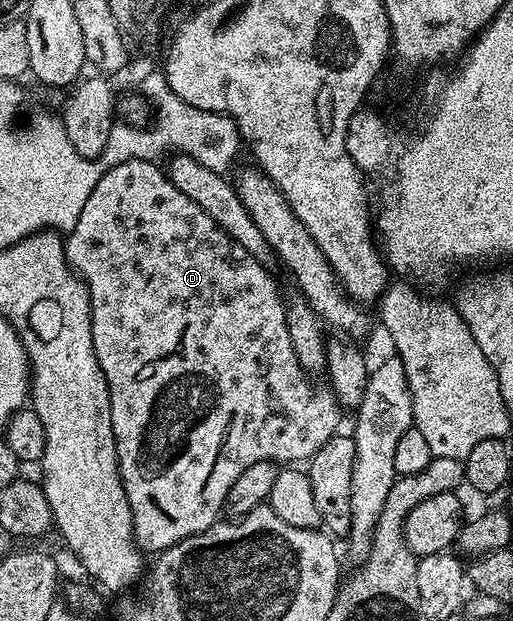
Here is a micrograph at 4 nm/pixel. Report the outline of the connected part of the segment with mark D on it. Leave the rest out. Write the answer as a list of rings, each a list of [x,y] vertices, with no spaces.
[[[129,158],[106,170],[104,176],[100,176],[100,184],[92,188],[92,196],[88,196],[76,220],[76,228],[72,228],[64,238],[71,270],[90,289],[92,344],[110,393],[118,471],[132,512],[134,540],[146,552],[164,551],[188,536],[204,532],[219,521],[221,514],[218,513],[223,513],[228,492],[232,484],[240,480],[240,472],[244,472],[244,468],[252,468],[252,464],[257,462],[302,464],[313,458],[317,450],[324,448],[324,444],[328,444],[328,440],[339,433],[338,425],[344,414],[333,390],[323,388],[314,394],[310,387],[311,379],[296,360],[292,336],[288,336],[286,302],[278,295],[275,275],[265,270],[240,243],[232,240],[232,236],[225,234],[216,220],[212,220],[212,216],[200,208],[200,204],[188,200],[188,196],[184,196],[184,192],[170,182],[167,171],[163,167],[161,170],[158,165],[157,161],[149,158]]]

